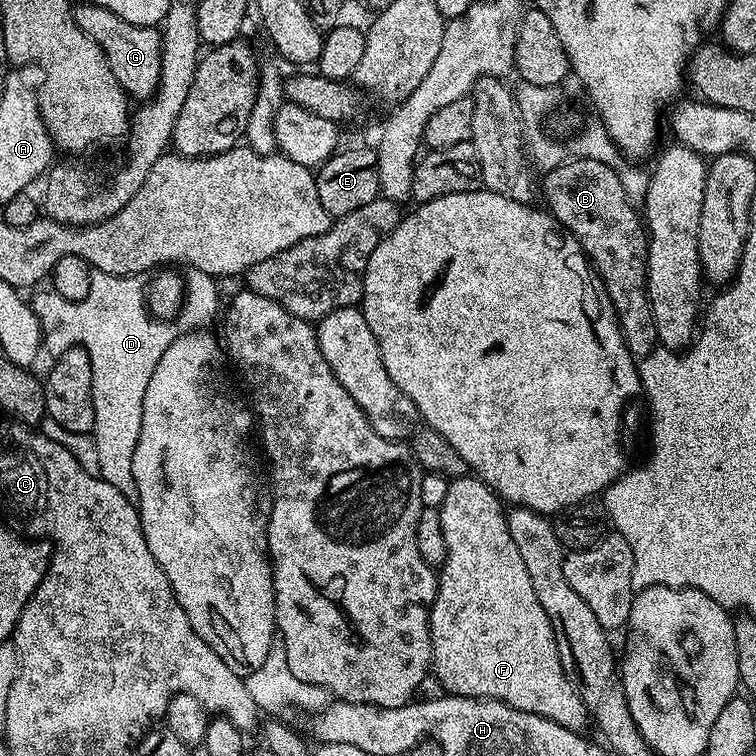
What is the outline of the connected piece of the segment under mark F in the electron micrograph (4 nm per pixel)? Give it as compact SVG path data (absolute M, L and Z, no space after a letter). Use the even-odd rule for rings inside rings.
M461 474L451 481L452 485L444 492L444 501L438 504L442 534L446 538L446 558L443 568L438 572L436 600L432 604L430 614L430 634L432 635L431 671L436 672L445 693L454 696L470 696L477 700L500 700L511 708L517 708L530 714L538 714L542 718L554 721L558 726L573 730L584 730L590 724L590 709L585 697L579 691L572 692L573 681L566 666L561 662L558 646L554 638L554 630L550 626L550 618L546 618L546 610L542 610L542 602L538 602L538 594L534 594L534 582L530 582L530 573L526 571L526 562L522 562L522 554L518 554L518 546L514 546L514 538L510 538L508 517L505 505L499 496L475 474Z

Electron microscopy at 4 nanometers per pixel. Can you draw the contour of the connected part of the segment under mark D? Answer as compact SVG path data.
M93 271L90 278L90 294L86 294L82 302L70 302L62 298L62 294L51 290L37 291L35 293L37 296L31 297L30 300L32 309L40 319L43 347L47 351L49 348L53 357L58 357L66 350L77 346L86 350L90 358L90 374L92 375L97 464L95 467L103 480L110 482L114 490L118 490L131 501L136 500L134 450L138 446L138 438L142 430L142 408L146 398L146 388L150 386L150 378L162 354L166 354L166 350L178 337L178 331L172 322L164 318L157 318L150 311L150 304L146 299L146 284L142 281L140 276L115 276Z

